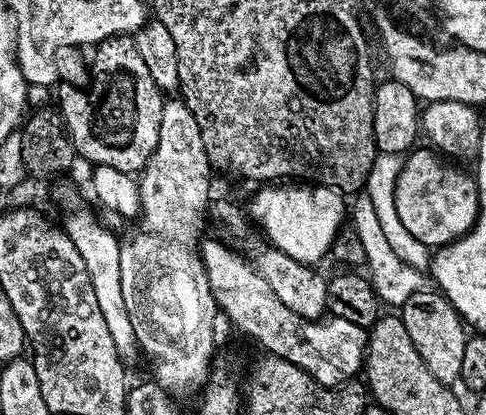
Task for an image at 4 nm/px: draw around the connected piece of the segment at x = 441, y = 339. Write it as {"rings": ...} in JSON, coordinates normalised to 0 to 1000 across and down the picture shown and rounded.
{"rings":[[[864,701],[842,713],[825,737],[825,761],[833,778],[833,798],[842,798],[842,817],[850,817],[850,836],[858,836],[870,880],[883,884],[895,916],[928,933],[944,918],[949,863],[957,858],[957,827],[965,802],[944,752],[930,740],[909,706],[879,704]]]}

